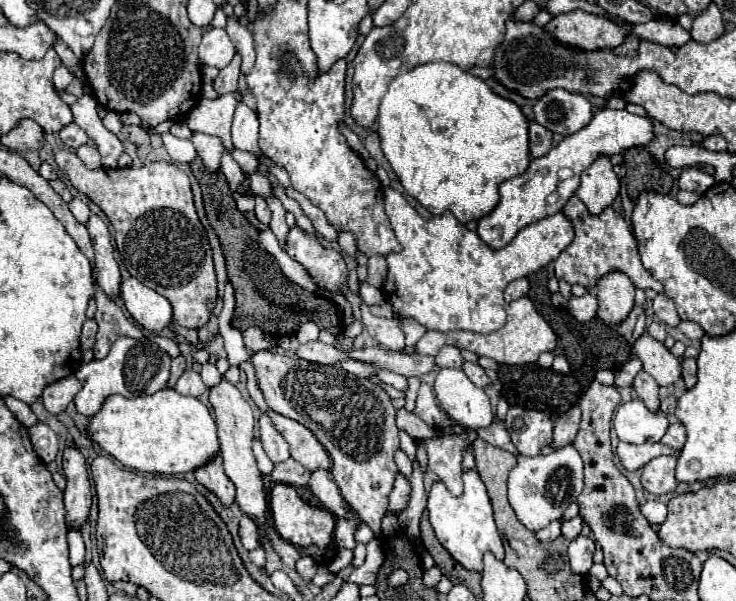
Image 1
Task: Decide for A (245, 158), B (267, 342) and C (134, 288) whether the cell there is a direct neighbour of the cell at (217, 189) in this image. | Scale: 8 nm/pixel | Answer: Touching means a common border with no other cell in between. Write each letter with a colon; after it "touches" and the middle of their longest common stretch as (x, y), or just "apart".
A: apart
B: touches (260, 330)
C: apart

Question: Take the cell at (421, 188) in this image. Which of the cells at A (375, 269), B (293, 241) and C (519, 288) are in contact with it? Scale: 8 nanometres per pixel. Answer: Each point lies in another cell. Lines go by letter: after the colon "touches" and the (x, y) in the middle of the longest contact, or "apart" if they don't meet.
A: apart
B: apart
C: apart

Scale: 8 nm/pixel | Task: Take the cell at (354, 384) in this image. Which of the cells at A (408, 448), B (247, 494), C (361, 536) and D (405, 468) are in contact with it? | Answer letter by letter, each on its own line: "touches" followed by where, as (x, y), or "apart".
A: touches (399, 438)
B: apart
C: touches (372, 529)
D: touches (394, 460)

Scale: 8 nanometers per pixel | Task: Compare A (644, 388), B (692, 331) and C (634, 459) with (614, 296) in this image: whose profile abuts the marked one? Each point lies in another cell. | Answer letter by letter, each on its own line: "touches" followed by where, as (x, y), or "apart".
A: apart
B: apart
C: apart

